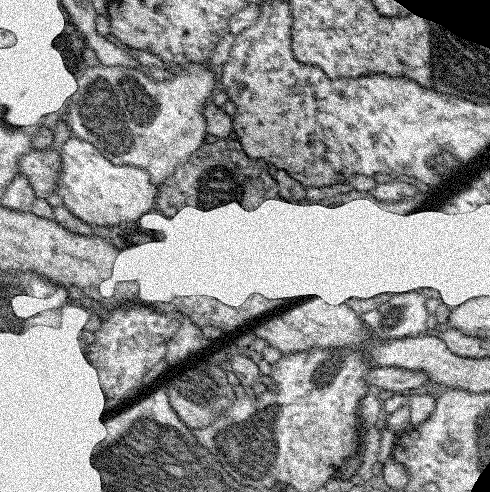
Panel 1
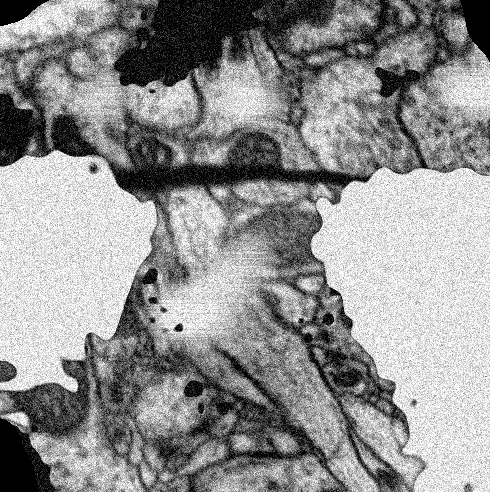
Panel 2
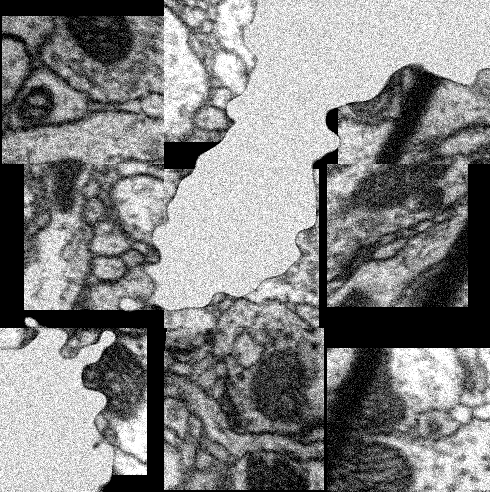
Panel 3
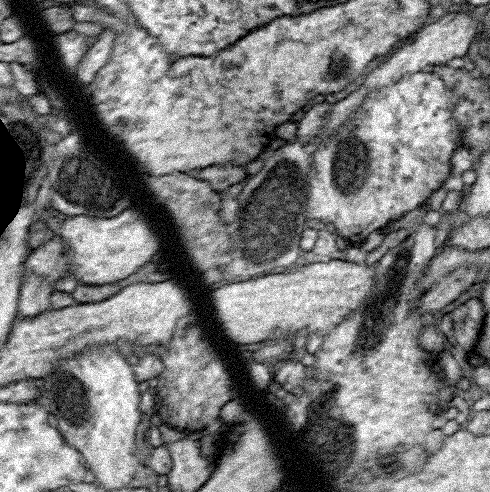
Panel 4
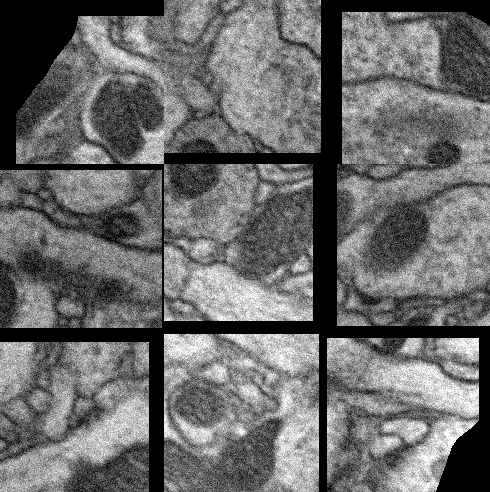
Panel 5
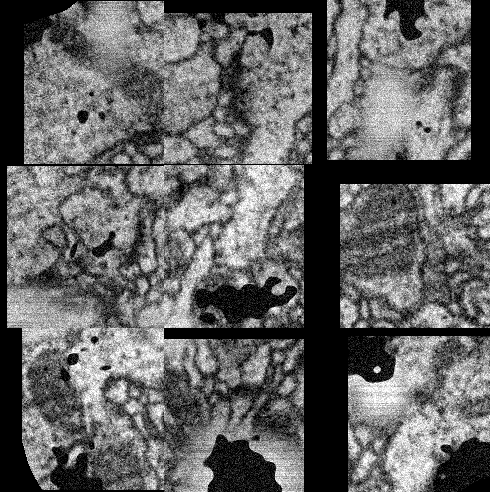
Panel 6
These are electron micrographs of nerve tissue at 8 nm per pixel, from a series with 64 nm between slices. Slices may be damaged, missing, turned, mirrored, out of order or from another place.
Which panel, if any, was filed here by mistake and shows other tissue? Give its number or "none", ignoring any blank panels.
6

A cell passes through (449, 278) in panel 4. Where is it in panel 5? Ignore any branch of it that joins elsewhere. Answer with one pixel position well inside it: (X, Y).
(373, 404)

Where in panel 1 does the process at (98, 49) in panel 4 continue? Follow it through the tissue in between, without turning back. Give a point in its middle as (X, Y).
(246, 18)

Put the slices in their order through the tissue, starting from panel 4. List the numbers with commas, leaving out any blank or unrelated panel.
4, 1, 5, 3, 2

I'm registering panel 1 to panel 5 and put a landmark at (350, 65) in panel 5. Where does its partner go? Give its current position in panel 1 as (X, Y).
(340, 63)

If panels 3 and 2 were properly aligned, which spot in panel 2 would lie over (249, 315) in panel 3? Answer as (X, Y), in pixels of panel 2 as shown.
(289, 143)

